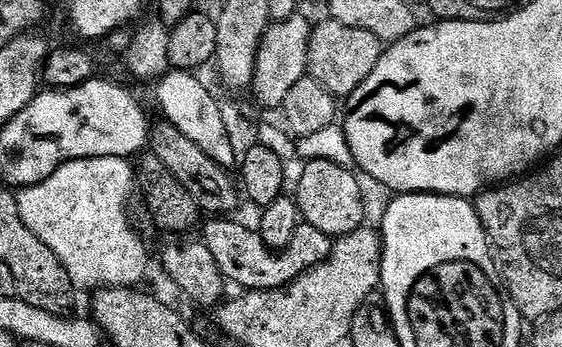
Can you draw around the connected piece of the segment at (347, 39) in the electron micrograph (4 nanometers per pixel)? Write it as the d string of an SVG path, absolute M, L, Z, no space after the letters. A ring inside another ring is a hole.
M328 18L326 22L319 24L316 22L311 33L309 57L307 58L309 75L310 78L316 79L312 79L316 84L322 85L332 96L343 95L343 97L350 97L379 64L379 58L383 56L385 44L373 33L365 33L365 29L353 29L349 25L341 25L332 18Z

